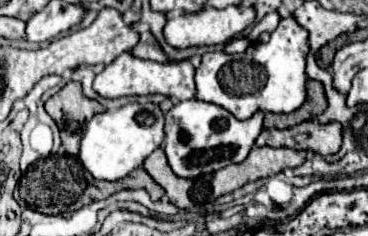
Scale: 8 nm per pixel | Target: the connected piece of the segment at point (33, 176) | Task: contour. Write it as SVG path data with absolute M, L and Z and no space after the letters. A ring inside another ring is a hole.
M56 155L56 157L48 157L48 159L40 159L34 165L28 167L28 171L22 175L20 183L18 183L18 191L20 197L26 201L28 207L32 207L38 213L44 215L60 215L60 213L72 213L82 209L84 205L98 201L98 199L106 199L116 191L122 189L146 189L152 197L152 201L160 201L160 197L164 195L164 189L160 185L156 185L152 181L152 177L144 171L132 171L126 179L120 179L118 183L106 183L106 181L96 181L80 163L78 157L72 155Z

